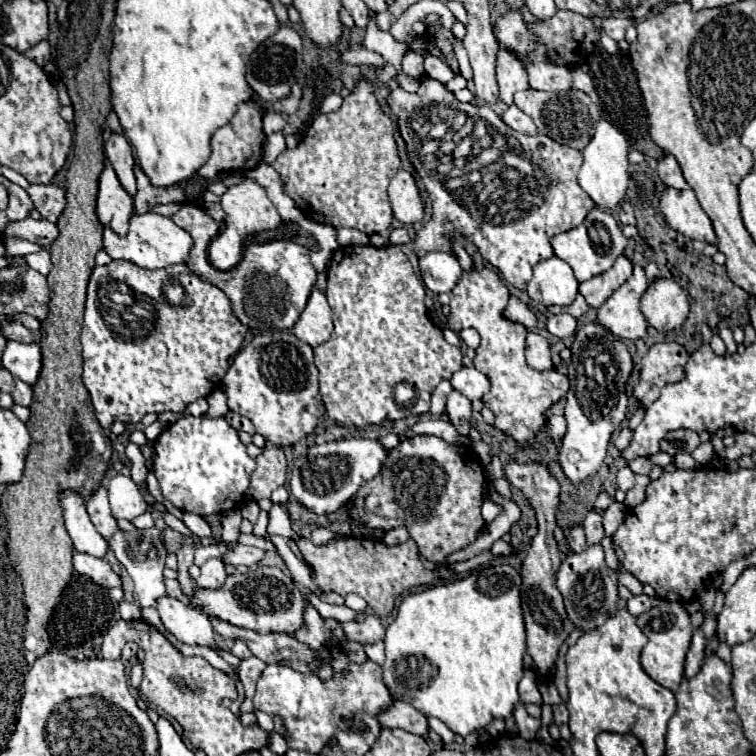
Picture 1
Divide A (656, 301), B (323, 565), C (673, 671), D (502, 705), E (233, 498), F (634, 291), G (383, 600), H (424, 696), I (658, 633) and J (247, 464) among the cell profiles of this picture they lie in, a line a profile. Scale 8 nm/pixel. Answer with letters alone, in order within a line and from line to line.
A
B G
C I
D H
E J
F

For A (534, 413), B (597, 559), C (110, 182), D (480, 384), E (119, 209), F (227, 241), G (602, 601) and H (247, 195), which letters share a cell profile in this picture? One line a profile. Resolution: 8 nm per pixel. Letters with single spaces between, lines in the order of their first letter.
A
B G
C E
D
F H

